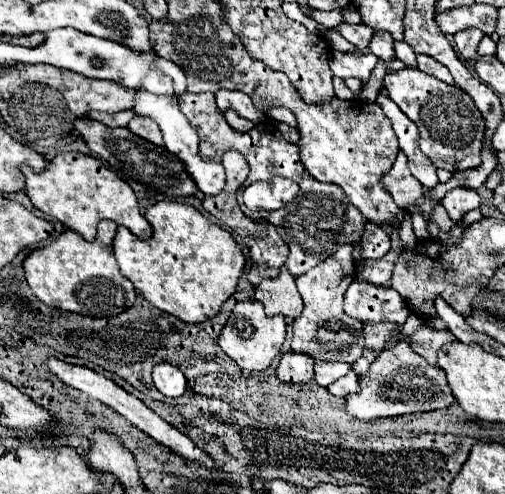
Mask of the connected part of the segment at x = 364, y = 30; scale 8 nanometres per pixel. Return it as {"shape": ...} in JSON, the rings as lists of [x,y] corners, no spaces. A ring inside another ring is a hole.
{"shape":[[[341,22],[337,26],[337,32],[349,40],[351,44],[355,44],[359,50],[365,50],[369,46],[369,40],[373,36],[373,28],[371,26],[365,26],[365,24],[347,24],[347,22]]]}

